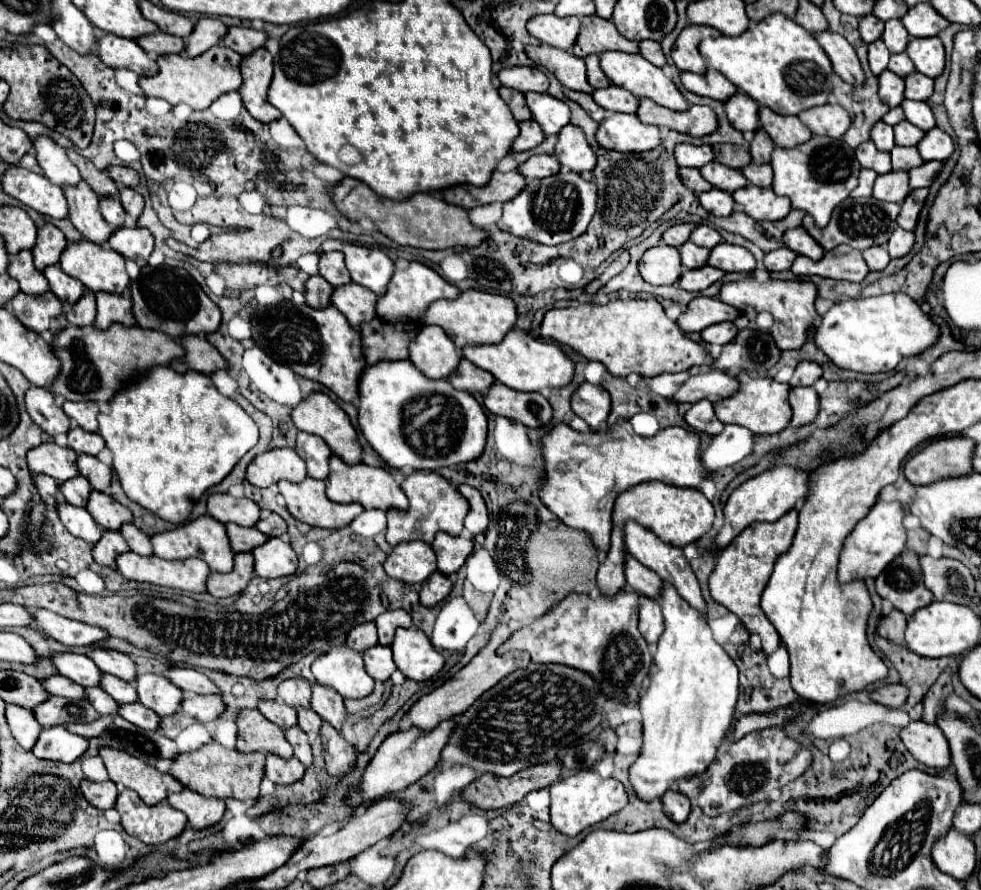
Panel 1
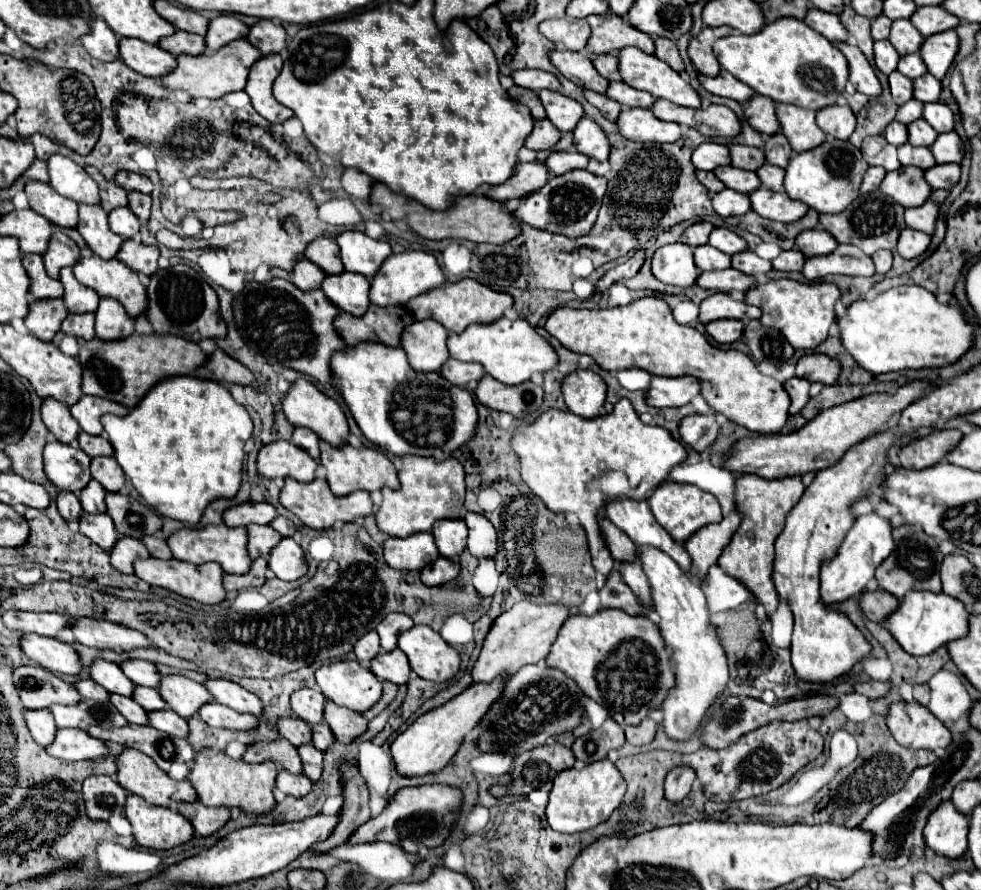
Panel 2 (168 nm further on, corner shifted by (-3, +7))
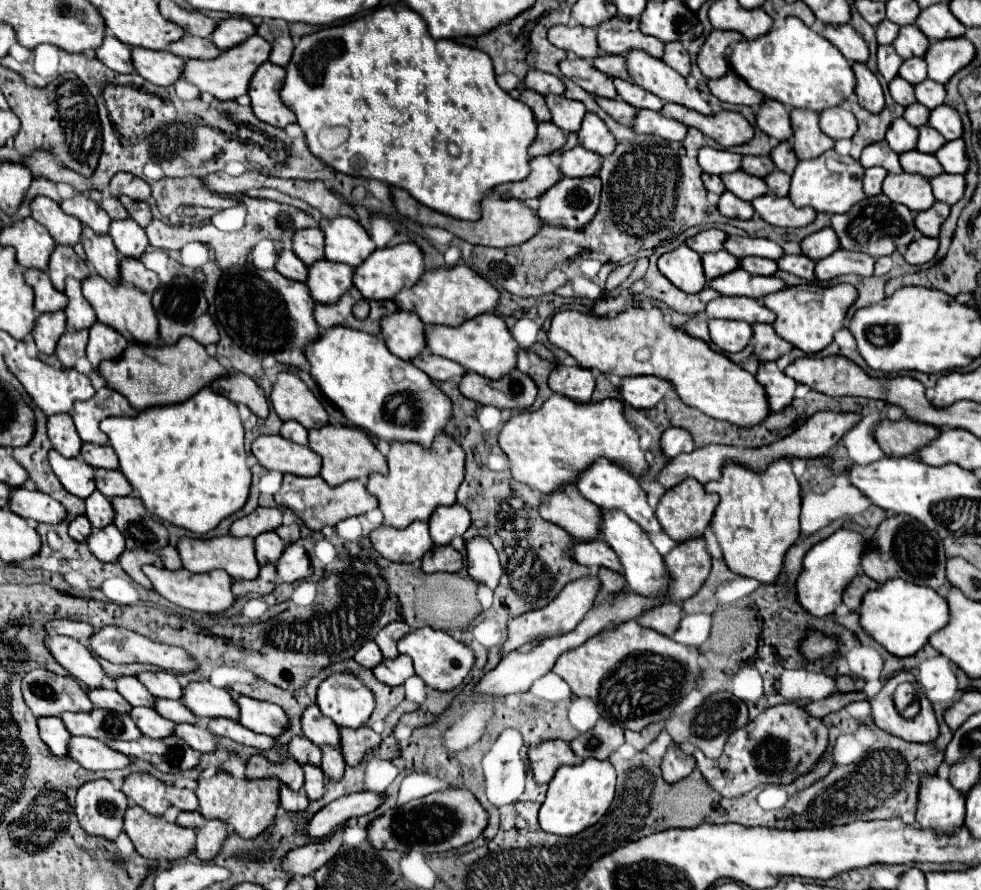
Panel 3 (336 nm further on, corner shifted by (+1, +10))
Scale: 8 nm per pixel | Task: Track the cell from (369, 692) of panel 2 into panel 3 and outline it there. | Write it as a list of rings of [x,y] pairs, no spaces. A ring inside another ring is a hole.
[[[334,673],[318,689],[318,707],[338,727],[364,727],[374,711],[374,695],[358,677]]]

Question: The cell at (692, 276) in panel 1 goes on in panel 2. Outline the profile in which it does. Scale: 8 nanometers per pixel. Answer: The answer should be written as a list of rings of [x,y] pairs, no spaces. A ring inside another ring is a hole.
[[[734,268],[728,270],[710,270],[710,272],[702,272],[696,280],[696,284],[704,290],[712,290],[712,292],[730,292],[730,290],[738,290],[738,292],[746,292],[748,288],[752,288],[758,280],[738,272]]]

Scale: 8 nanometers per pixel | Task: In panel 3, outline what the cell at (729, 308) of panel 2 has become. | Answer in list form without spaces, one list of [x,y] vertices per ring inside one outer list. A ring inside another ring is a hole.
[[[718,297],[706,307],[708,317],[712,319],[740,319],[750,325],[754,323],[774,323],[776,315],[764,307],[758,299],[750,297]]]

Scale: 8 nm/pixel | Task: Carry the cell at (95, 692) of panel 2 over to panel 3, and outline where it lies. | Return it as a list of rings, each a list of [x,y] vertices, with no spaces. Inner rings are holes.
[[[90,689],[88,691],[90,701],[106,711],[118,711],[118,713],[128,713],[132,705],[114,689]]]

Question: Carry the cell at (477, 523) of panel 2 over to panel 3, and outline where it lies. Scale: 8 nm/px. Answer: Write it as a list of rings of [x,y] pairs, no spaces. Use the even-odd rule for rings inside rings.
[[[476,537],[466,543],[466,551],[468,551],[468,575],[478,585],[486,585],[494,591],[502,577],[502,567],[496,549],[486,539]]]

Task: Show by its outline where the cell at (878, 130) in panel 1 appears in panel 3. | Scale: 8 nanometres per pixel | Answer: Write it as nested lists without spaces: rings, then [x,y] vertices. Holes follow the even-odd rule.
[[[900,117],[890,125],[886,133],[886,141],[892,147],[892,151],[896,151],[898,155],[912,151],[916,149],[916,143],[918,143],[918,129]]]

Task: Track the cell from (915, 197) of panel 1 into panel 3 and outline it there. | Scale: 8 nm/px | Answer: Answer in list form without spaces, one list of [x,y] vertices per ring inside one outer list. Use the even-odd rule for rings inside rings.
[[[936,201],[928,211],[922,211],[916,215],[916,229],[922,231],[926,237],[938,237],[940,225],[948,219],[950,207],[946,203]]]

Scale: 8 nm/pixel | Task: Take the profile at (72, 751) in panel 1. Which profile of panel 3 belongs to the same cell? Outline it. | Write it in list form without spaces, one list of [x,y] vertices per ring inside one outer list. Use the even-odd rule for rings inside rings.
[[[72,737],[68,755],[90,771],[124,769],[130,765],[130,759],[126,755],[110,749],[106,743],[92,737]]]

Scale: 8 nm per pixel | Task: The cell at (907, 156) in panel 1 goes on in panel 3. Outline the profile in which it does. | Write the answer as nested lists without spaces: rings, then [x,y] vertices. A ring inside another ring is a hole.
[[[920,151],[902,153],[900,163],[902,163],[902,169],[906,173],[916,173],[916,175],[922,175],[926,179],[932,179],[934,175],[944,173],[944,167],[940,167],[940,163],[938,163],[938,159],[934,155],[924,155]]]

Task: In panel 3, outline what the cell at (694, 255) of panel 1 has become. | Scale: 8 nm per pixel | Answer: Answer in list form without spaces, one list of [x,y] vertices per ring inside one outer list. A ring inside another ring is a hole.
[[[718,251],[718,253],[708,253],[708,255],[702,255],[702,263],[704,263],[704,275],[708,281],[716,279],[716,277],[722,277],[726,273],[732,273],[740,267],[740,259],[730,255],[728,251]]]

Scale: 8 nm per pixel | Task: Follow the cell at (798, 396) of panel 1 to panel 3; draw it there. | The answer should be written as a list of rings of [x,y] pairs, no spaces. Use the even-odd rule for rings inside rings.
[[[762,361],[756,373],[756,381],[764,387],[766,397],[768,397],[768,407],[772,413],[782,411],[784,407],[790,405],[796,389],[796,381],[784,375],[776,363],[772,361]]]

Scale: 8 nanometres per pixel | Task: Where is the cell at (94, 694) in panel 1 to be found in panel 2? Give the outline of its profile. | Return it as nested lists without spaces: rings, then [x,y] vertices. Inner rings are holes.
[[[110,694],[108,698],[116,710],[128,720],[128,722],[134,722],[134,724],[148,724],[146,722],[146,710],[142,706],[138,706],[132,698],[124,698],[120,694]]]

